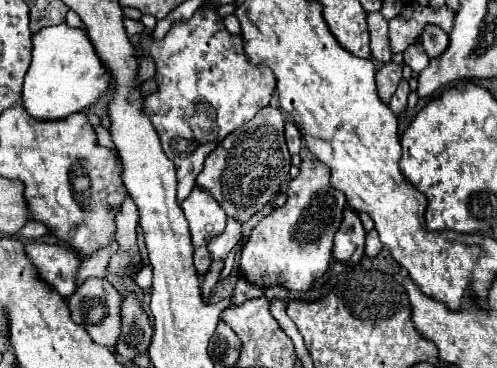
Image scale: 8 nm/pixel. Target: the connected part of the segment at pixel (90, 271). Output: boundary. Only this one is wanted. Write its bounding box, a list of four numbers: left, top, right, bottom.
[77,241,119,285]

